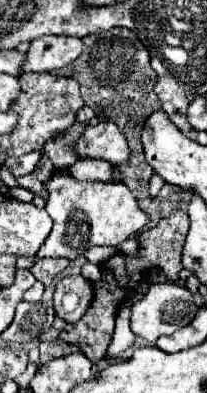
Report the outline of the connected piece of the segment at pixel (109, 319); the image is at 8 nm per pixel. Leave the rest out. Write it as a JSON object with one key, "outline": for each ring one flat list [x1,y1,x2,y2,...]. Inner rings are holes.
{"outline":[[181,208,173,210,157,226,139,234,139,250,135,254,115,254,107,262,103,262,101,264,101,284,93,284,95,294,93,294,93,302,91,302,89,310,85,312,85,316,79,322,67,324,59,332,59,340,81,348,83,354,93,364,97,364,101,358,105,358,107,346,113,336,113,324,115,324,115,314,117,314,119,306,135,292,135,288,141,282,147,280,149,272,153,268,161,268,161,272,167,276,169,282,179,282,179,272,183,270,181,254,183,254,183,242,185,242,187,230,189,230,187,212,183,212]]}

